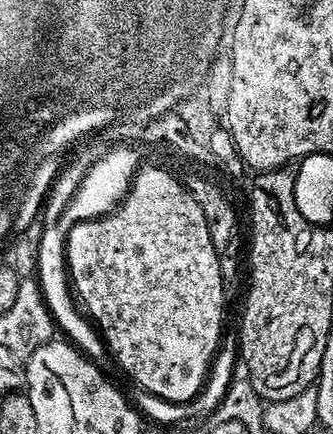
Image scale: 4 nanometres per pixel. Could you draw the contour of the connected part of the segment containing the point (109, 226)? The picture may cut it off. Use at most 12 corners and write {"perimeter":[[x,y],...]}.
{"perimeter":[[143,165],[65,237],[73,293],[135,387],[197,397],[220,251]]}

